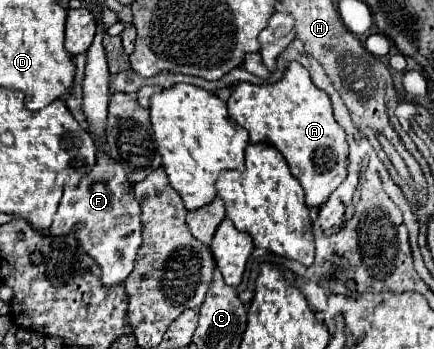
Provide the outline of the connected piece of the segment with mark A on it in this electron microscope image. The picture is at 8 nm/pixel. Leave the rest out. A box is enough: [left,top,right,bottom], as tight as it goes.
[227,62,349,206]

